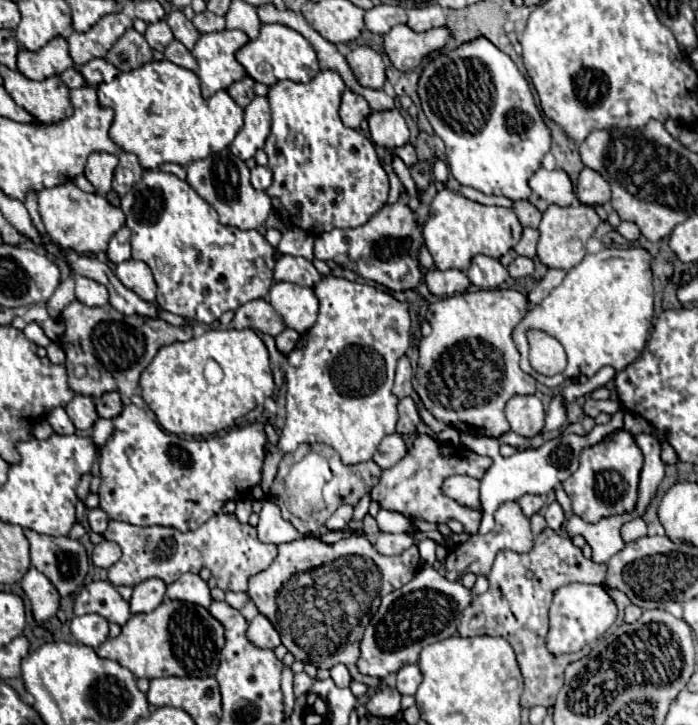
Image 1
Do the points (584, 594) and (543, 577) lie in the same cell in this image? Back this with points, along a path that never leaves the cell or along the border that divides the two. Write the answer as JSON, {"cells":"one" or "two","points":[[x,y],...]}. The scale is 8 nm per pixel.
{"cells":"two","points":[[564,655],[553,655],[546,648],[546,636],[549,628],[548,612],[555,591],[574,582],[604,586]]}

